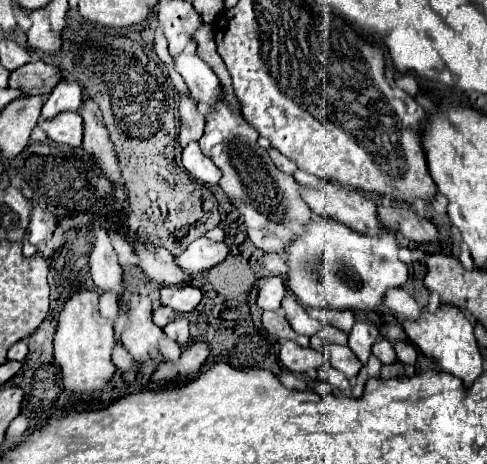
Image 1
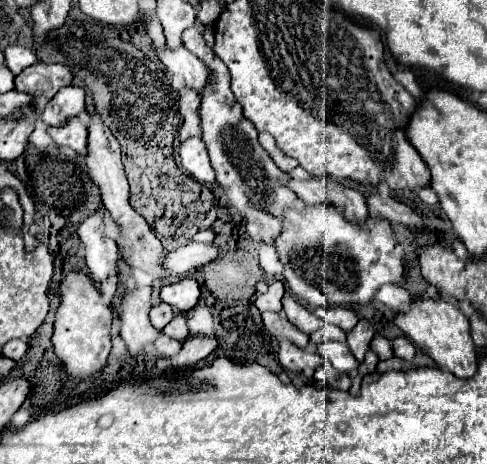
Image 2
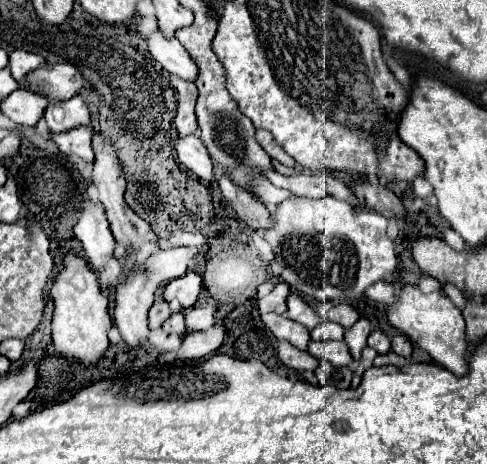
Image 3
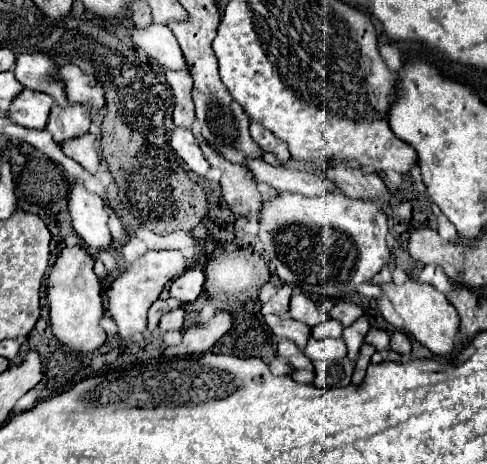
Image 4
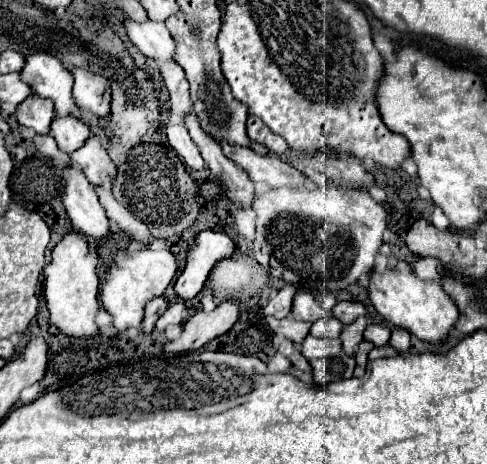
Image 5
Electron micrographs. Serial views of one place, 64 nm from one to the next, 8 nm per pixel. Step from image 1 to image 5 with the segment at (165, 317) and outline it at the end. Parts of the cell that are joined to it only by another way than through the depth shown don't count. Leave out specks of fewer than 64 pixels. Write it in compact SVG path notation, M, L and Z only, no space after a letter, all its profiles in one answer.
M154 298L152 302L148 302L146 304L146 308L144 308L144 322L142 322L142 332L152 332L154 330L154 324L156 324L156 320L164 314L164 310L168 308L168 302L166 302L166 298Z

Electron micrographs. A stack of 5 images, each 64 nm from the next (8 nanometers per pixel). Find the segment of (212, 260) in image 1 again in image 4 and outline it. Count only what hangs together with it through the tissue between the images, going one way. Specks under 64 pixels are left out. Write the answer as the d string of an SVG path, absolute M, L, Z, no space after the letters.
M148 250L144 256L134 260L130 266L124 266L114 282L106 290L106 308L118 326L122 338L130 338L136 332L146 330L146 312L152 302L160 296L166 282L178 278L184 272L184 256L180 250Z

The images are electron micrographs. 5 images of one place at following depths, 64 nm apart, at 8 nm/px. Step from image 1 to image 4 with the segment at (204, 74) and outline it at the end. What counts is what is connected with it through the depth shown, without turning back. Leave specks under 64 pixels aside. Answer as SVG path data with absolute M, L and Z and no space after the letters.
M150 24L146 28L134 26L132 40L138 48L142 48L150 58L160 62L164 68L188 70L188 66L184 64L184 56L180 56L180 46L168 26L164 24Z

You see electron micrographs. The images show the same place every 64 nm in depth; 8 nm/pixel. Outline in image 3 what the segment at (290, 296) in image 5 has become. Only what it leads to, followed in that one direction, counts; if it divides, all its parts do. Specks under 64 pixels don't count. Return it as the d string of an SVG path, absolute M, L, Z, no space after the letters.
M280 282L274 286L274 290L266 296L266 298L260 298L258 300L258 308L260 308L260 314L266 314L266 312L276 312L276 314L284 314L286 312L286 298L290 294L290 286Z

